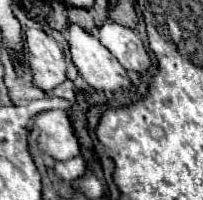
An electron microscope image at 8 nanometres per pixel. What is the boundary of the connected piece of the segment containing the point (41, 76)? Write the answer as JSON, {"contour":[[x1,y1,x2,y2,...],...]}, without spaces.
{"contour":[[26,30,26,60,32,72,32,84,44,92,50,92,66,80,66,60,60,44,44,30]]}

